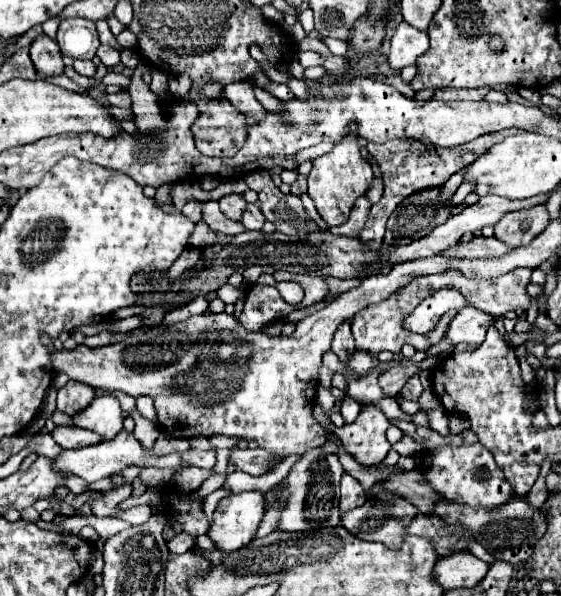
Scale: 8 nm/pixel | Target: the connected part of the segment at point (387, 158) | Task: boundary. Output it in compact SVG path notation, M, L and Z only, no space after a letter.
M509 128L509 130L503 130L503 132L491 132L487 136L479 136L475 138L473 142L467 142L467 144L461 144L457 148L435 148L435 146L423 146L419 144L417 140L387 140L383 144L375 144L375 142L369 142L367 144L367 152L375 158L377 166L381 168L383 172L383 182L385 182L385 192L381 196L381 200L371 206L369 210L369 216L367 216L367 222L363 226L363 230L359 232L359 240L363 244L365 250L379 250L381 248L381 242L383 242L383 234L385 234L385 224L387 224L387 218L389 214L397 208L397 204L413 194L413 192L419 192L423 188L433 188L433 186L443 186L451 174L459 172L461 168L465 168L467 164L473 164L479 154L487 152L487 148L491 148L493 144L501 142L503 138L511 136L511 134L521 134L523 130L521 128Z

